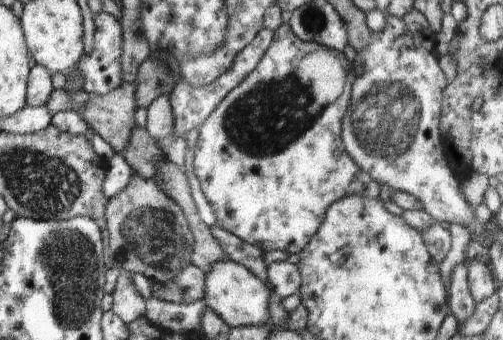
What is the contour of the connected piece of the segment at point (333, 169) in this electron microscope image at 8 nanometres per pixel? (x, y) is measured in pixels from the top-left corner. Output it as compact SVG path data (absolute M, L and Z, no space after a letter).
M282 23L275 31L274 38L268 51L263 54L257 67L235 89L232 89L211 112L211 115L200 125L197 143L194 151L194 173L199 179L201 191L205 194L207 201L212 205L216 215L216 226L224 229L243 241L260 247L264 252L269 250L281 250L291 253L299 253L307 247L309 240L317 233L323 223L329 206L347 196L360 195L368 198L377 198L380 195L380 184L371 179L345 151L341 139L342 119L349 107L350 93L354 74L352 65L344 54L336 50L329 50L325 46L319 46L315 42L301 41L291 29L288 23Z

